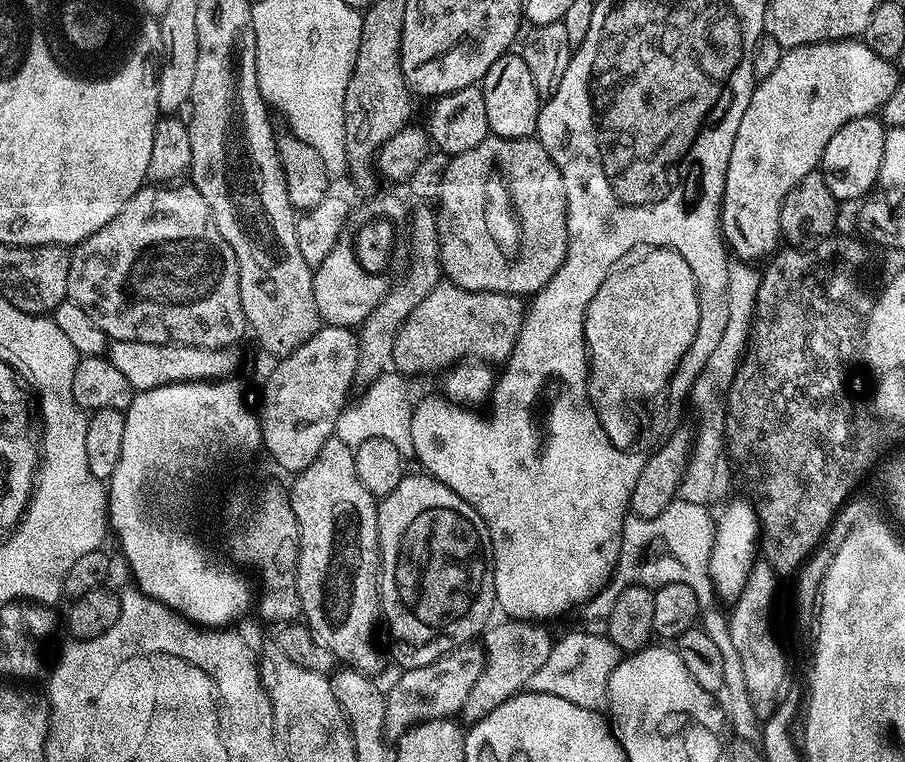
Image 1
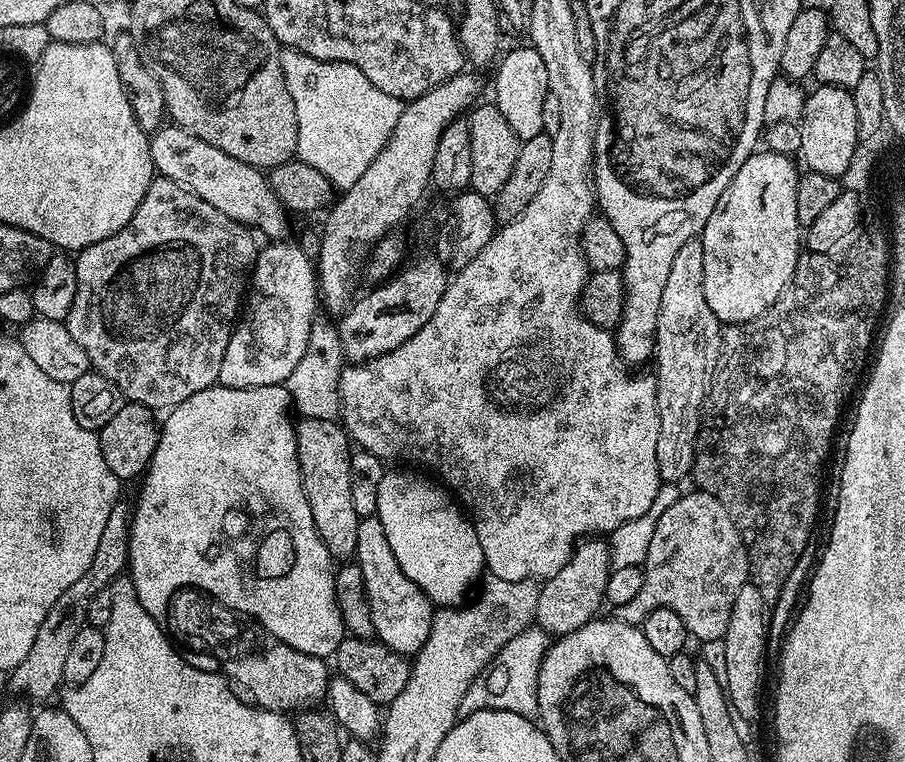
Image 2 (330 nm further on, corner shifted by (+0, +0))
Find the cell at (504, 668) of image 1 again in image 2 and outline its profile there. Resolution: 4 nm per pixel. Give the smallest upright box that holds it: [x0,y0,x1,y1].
[614,490,750,642]

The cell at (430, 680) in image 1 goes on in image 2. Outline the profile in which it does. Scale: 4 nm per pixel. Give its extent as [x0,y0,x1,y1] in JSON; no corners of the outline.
[535,538,612,638]

